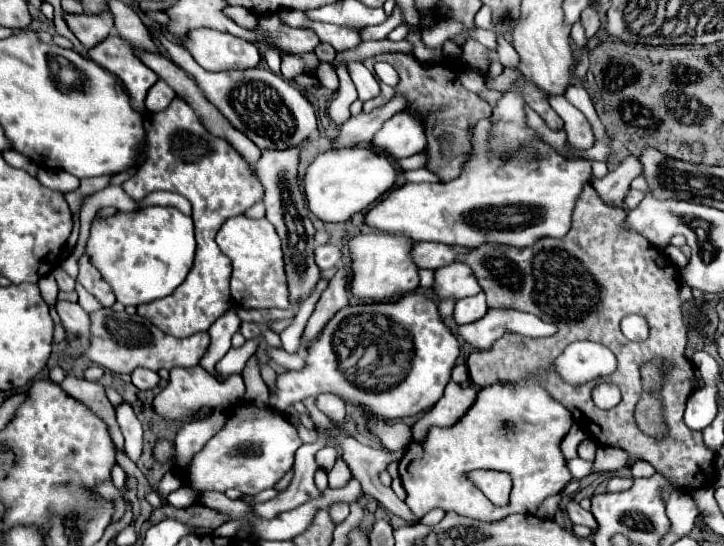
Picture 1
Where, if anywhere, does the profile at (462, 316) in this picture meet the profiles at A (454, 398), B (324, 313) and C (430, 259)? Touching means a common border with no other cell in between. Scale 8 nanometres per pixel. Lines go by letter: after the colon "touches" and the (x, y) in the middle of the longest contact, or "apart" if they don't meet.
A: apart
B: apart
C: apart

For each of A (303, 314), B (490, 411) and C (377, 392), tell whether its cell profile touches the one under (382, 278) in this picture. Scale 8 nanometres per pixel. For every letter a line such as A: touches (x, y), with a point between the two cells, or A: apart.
A: apart
B: apart
C: touches (391, 300)

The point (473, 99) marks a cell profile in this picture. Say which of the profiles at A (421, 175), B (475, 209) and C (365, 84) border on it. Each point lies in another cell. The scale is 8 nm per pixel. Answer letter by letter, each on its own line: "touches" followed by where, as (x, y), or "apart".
A: touches (432, 172)
B: touches (469, 152)
C: touches (376, 95)

